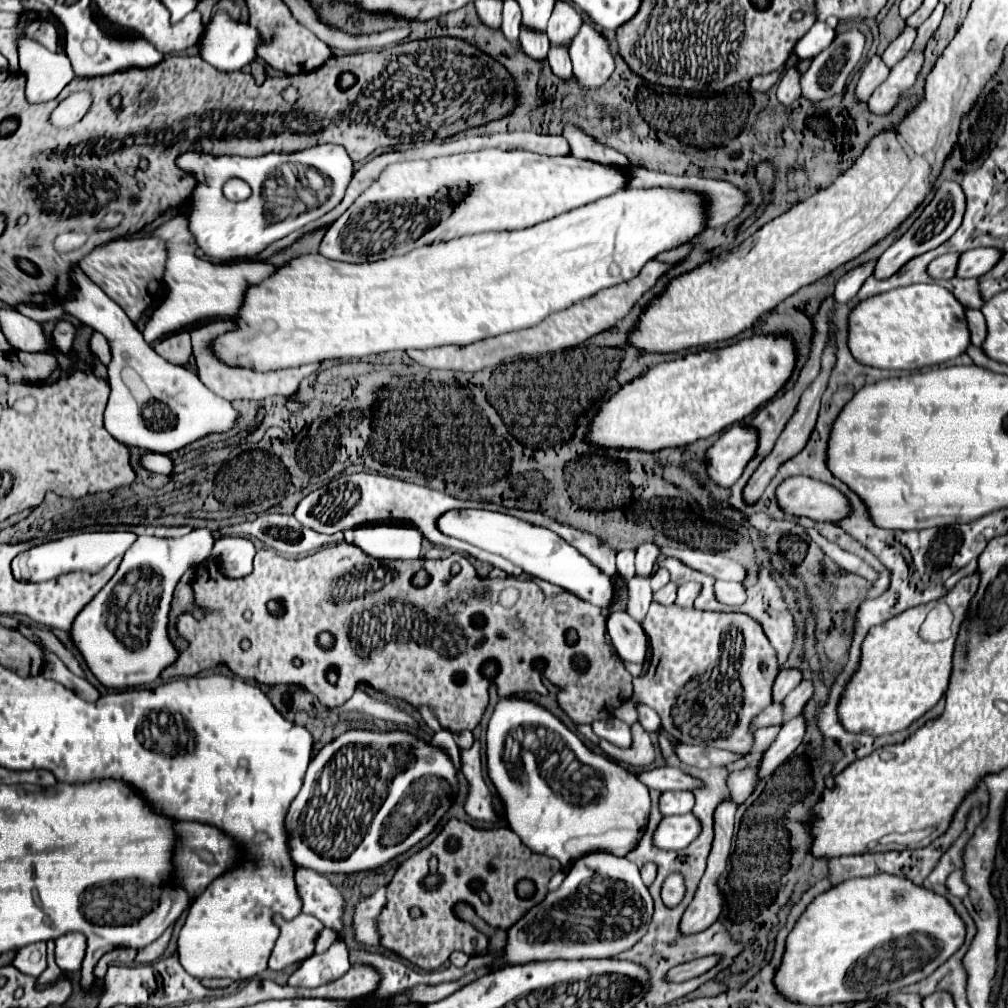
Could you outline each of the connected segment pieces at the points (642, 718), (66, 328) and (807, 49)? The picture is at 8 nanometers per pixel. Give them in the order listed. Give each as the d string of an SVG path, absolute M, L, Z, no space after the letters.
M645 705L639 707L639 723L643 725L643 729L647 729L647 733L659 733L661 729L659 715L651 711L651 707L645 707Z
M59 321L55 325L55 331L53 331L53 339L55 339L55 345L59 347L59 351L63 353L71 353L73 351L73 345L79 337L79 327L73 325L71 321Z
M817 21L803 39L799 39L799 43L795 45L793 53L797 53L799 59L809 59L819 55L835 37L835 29L831 29L827 23Z

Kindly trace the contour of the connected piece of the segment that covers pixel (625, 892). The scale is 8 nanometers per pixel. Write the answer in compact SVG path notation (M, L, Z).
M589 853L587 857L581 857L581 861L573 863L557 891L551 891L539 905L535 905L507 931L505 953L499 955L497 961L501 961L501 965L523 965L545 959L615 957L641 941L641 937L649 931L651 917L653 899L649 889L641 881L637 865L627 861L625 857L615 857L611 853Z

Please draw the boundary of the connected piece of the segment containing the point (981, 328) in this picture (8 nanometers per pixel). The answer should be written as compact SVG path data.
M967 309L967 321L969 321L969 331L971 331L971 343L981 347L983 339L987 337L987 323L981 311Z

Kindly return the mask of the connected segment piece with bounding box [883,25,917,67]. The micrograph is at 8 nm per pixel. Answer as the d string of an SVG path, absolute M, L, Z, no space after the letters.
M905 25L905 29L901 31L901 35L899 35L895 41L891 41L891 45L885 49L883 61L885 61L889 67L893 67L893 65L911 49L915 37L917 37L917 31L911 29L909 25Z

